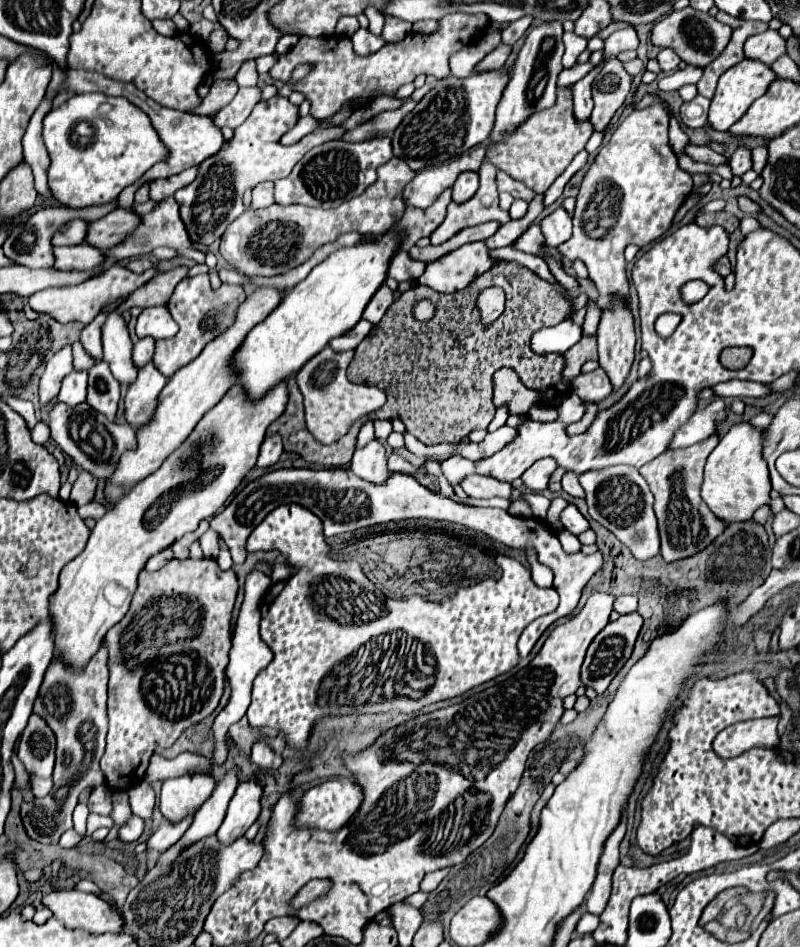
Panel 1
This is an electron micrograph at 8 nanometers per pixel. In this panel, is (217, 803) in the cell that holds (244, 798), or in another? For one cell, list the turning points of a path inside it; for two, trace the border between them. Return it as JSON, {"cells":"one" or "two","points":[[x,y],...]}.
{"cells":"two","points":[[216,834],[221,823],[223,823],[223,819],[226,817],[229,803],[240,782]]}

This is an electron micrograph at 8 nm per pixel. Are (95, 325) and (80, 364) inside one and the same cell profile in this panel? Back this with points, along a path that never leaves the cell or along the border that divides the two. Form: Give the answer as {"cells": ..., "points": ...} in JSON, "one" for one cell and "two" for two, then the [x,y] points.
{"cells":"two","points":[[80,341],[81,345],[83,346],[83,349],[85,349],[85,351],[87,352],[87,355],[90,355],[93,359],[95,359],[96,362]]}

